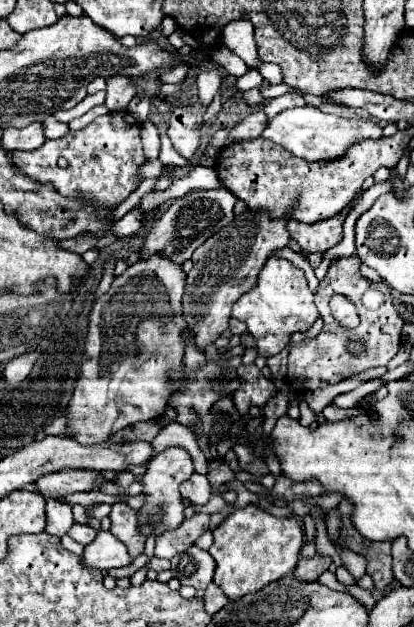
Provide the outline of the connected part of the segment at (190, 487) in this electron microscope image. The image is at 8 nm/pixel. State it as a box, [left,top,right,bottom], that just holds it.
[181,473,211,505]

